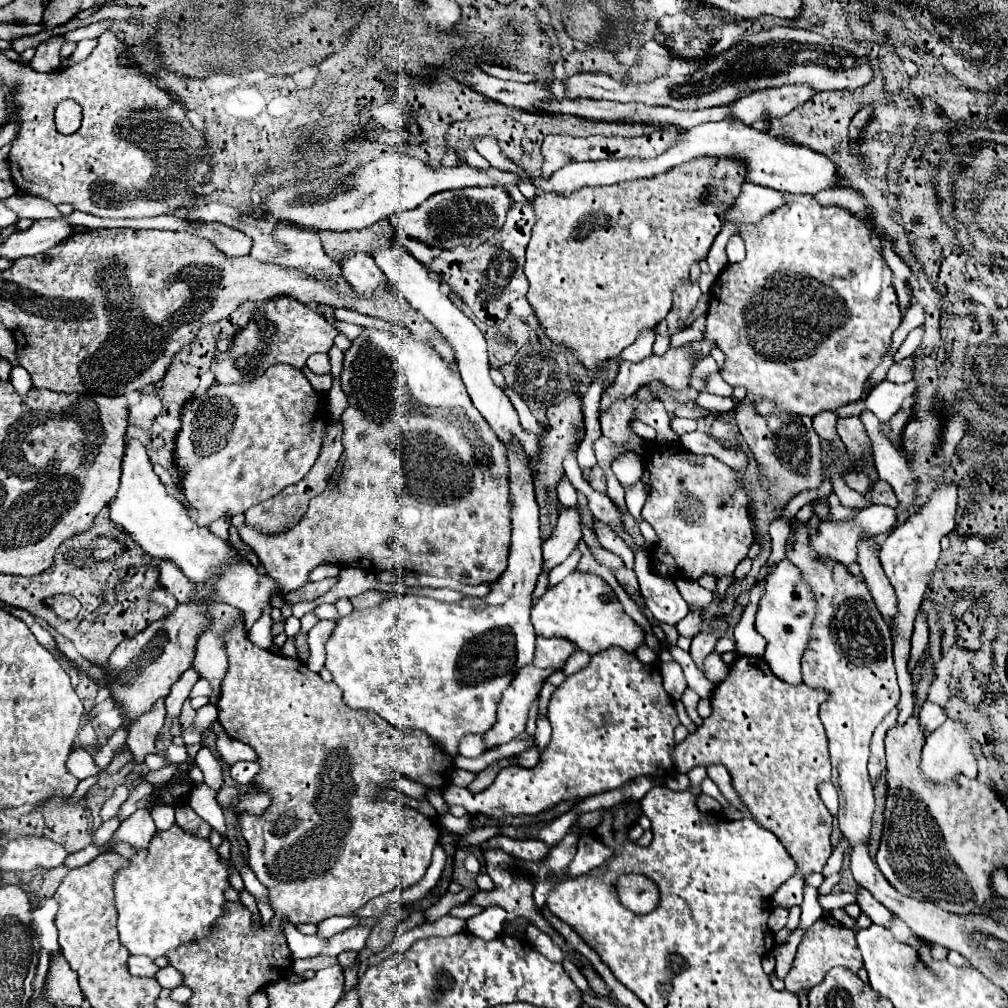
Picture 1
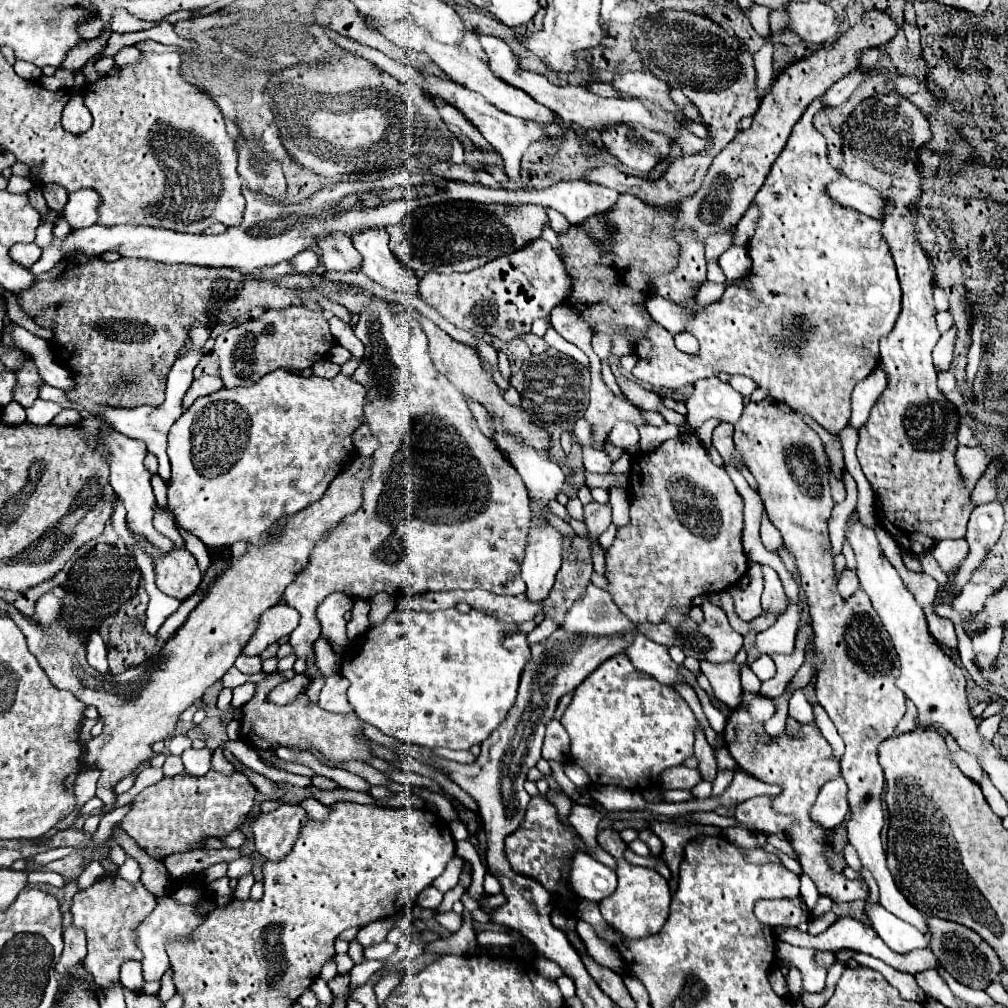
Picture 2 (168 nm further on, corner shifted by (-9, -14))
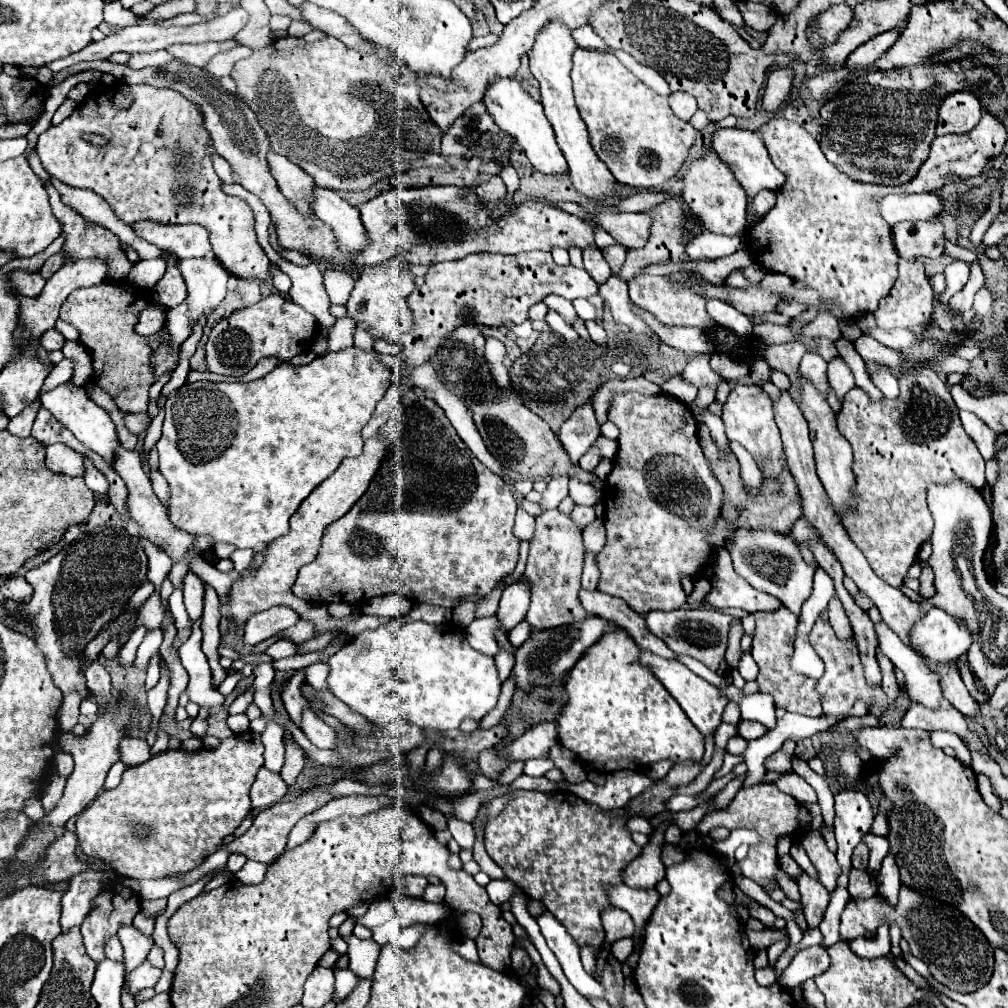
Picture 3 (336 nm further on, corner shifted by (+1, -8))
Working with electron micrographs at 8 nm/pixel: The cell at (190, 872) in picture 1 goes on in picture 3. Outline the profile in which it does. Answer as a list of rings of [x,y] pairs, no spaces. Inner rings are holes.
[[[144,962],[142,966],[138,966],[130,974],[126,974],[126,988],[132,996],[138,996],[140,990],[154,988],[156,982],[160,980],[160,976],[162,976],[162,970],[154,968],[150,962]]]

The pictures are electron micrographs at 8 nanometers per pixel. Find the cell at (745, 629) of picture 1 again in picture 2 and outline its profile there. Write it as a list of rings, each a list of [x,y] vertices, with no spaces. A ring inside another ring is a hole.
[[[762,520],[762,544],[770,550],[770,552],[778,552],[784,544],[782,544],[782,536],[778,534],[778,530],[770,524],[770,520]]]

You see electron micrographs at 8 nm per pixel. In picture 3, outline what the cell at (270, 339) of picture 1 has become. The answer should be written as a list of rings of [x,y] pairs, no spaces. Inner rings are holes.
[[[274,294],[262,298],[258,304],[232,312],[212,328],[206,342],[208,372],[242,378],[256,366],[260,358],[274,356],[280,362],[288,362],[296,354],[308,352],[314,340],[316,340],[316,318],[308,314],[302,306]]]

